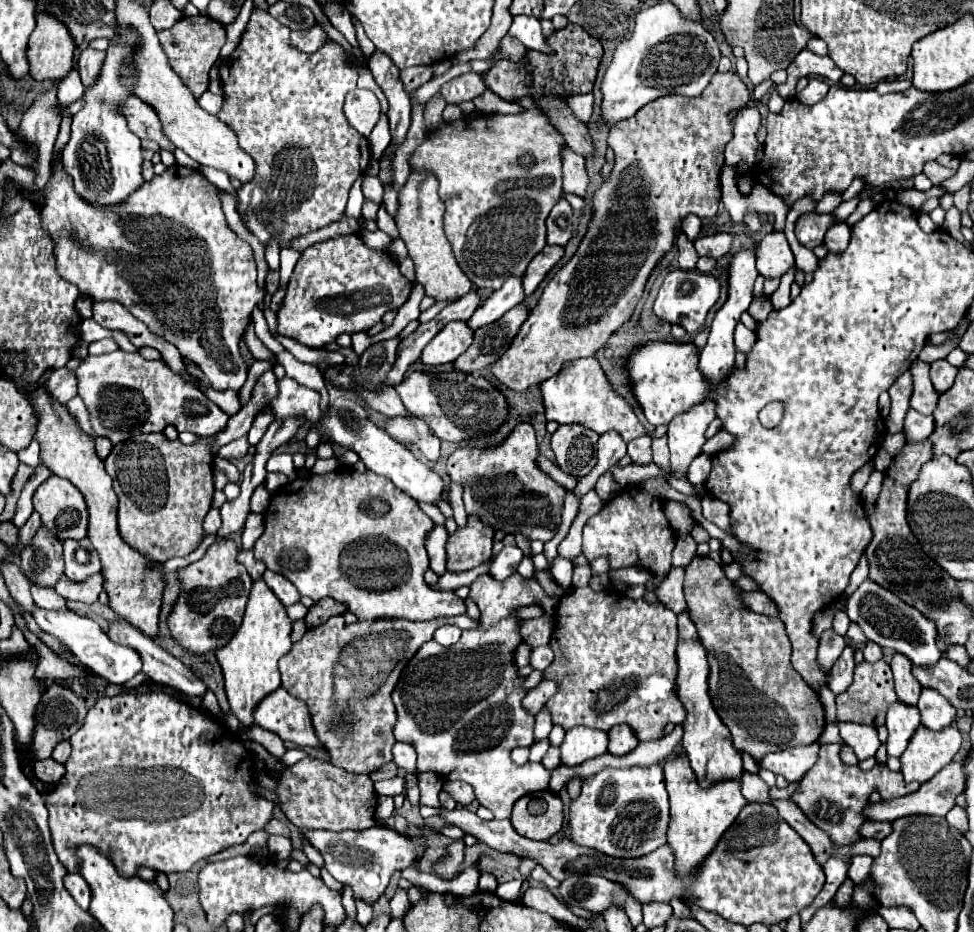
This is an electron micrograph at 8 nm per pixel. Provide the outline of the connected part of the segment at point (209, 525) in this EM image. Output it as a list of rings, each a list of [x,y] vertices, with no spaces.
[[[211,507],[203,522],[204,536],[217,534],[221,527],[221,522],[219,509]]]

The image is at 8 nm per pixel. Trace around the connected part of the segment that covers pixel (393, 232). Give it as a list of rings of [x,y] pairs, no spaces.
[[[383,206],[379,208],[379,214],[377,214],[377,226],[379,226],[379,230],[387,232],[393,240],[399,238],[399,230],[397,230],[397,226],[395,226],[395,220],[387,214],[387,210],[385,210]]]

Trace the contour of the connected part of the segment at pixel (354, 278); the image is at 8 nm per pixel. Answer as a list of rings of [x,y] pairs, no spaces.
[[[359,234],[311,244],[301,252],[291,274],[287,296],[277,312],[277,332],[303,346],[323,348],[343,332],[355,334],[373,328],[385,312],[403,306],[411,286],[399,272],[397,260],[385,250],[367,248]]]

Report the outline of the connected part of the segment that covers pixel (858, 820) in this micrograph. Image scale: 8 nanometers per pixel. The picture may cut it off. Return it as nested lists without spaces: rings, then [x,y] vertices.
[[[821,744],[819,750],[819,758],[813,764],[813,768],[805,774],[805,778],[801,780],[799,790],[791,796],[793,802],[797,802],[797,806],[803,810],[803,814],[821,830],[825,830],[831,838],[831,842],[841,848],[841,846],[853,846],[861,840],[859,828],[865,822],[863,810],[869,802],[871,792],[879,792],[879,796],[883,800],[891,800],[891,798],[899,798],[899,796],[907,796],[911,792],[919,790],[919,782],[907,784],[901,778],[901,772],[893,772],[887,766],[877,764],[873,770],[865,772],[859,766],[847,766],[841,762],[839,758],[839,744]]]

